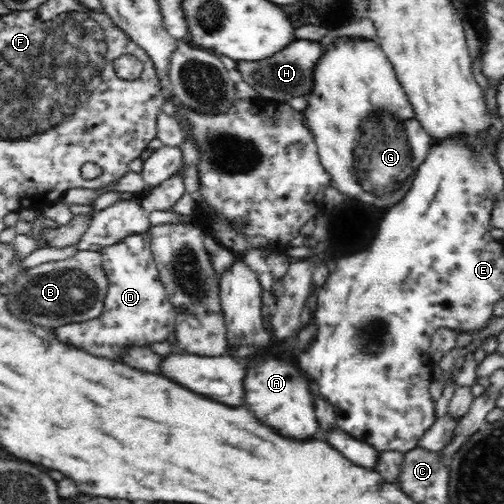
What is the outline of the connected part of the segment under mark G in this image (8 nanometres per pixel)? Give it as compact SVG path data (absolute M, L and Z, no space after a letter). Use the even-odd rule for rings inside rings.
M348 37L346 40L338 40L332 46L328 46L326 52L313 64L313 69L310 71L311 87L309 93L305 96L306 107L303 110L303 118L305 125L312 131L313 138L317 145L317 154L319 160L324 166L324 169L330 174L331 184L340 192L352 199L362 201L365 208L369 205L376 206L376 208L388 208L394 203L400 202L405 196L404 190L410 190L410 182L406 182L408 178L414 178L416 174L416 166L420 166L420 162L424 162L424 158L428 156L429 147L431 146L431 137L426 133L426 129L422 128L420 121L416 119L416 113L412 108L412 103L408 101L406 92L400 84L399 79L395 73L395 67L388 60L387 55L378 46L374 40L366 40L364 37L352 38Z

